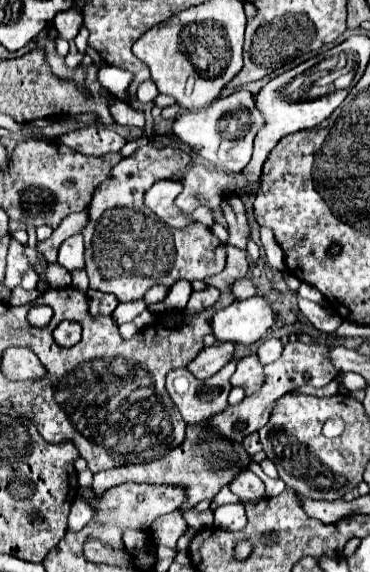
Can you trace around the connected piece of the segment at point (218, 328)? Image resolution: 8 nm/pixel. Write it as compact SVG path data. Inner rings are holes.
M264 296L234 302L214 314L212 330L220 342L254 344L278 324L278 312Z

